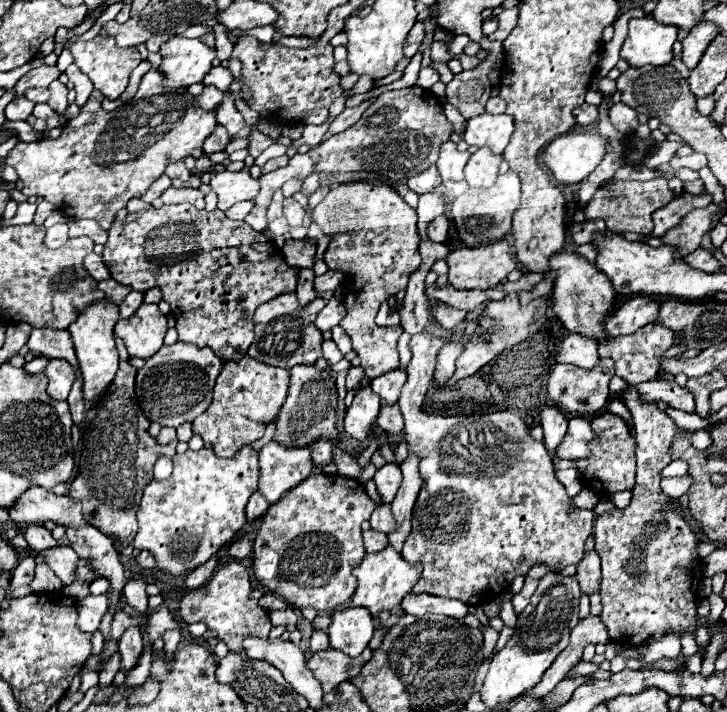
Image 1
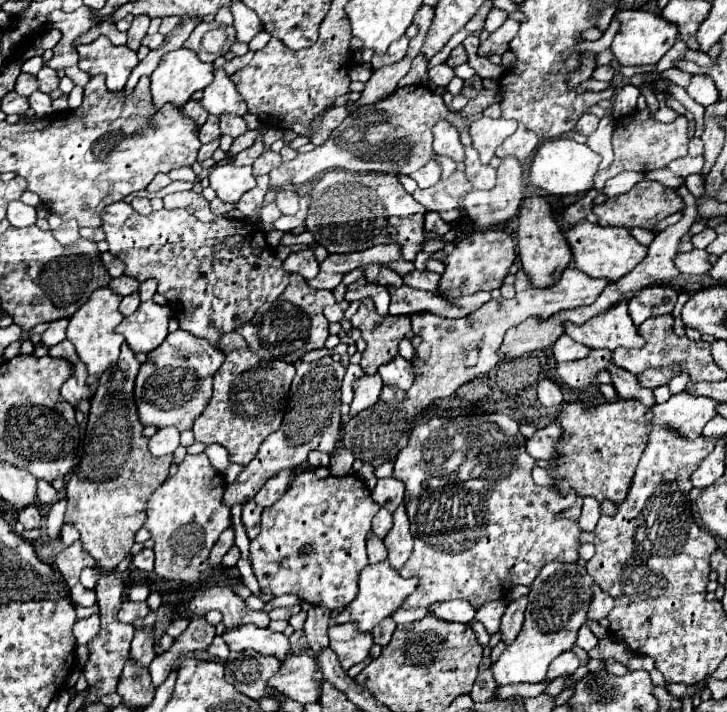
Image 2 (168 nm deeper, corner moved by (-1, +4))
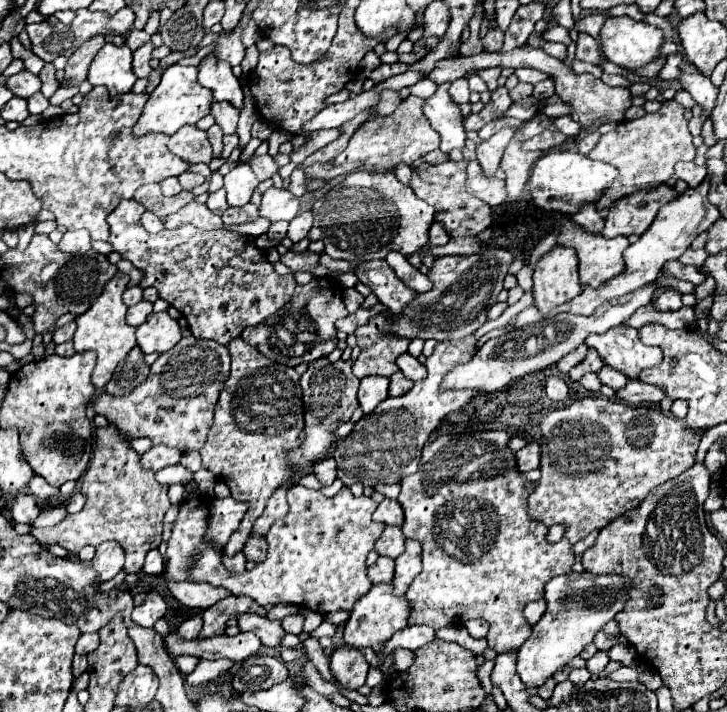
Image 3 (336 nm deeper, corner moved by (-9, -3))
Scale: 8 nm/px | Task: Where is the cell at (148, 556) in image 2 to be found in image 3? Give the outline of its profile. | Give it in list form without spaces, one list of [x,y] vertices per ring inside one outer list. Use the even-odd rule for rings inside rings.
[[[152,549],[148,555],[146,555],[146,563],[144,563],[144,573],[150,573],[150,575],[162,575],[162,555],[158,549]]]

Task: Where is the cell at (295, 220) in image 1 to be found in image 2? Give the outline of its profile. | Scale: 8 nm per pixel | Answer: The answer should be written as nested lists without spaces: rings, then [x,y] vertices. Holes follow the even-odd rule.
[[[280,190],[276,200],[282,214],[296,214],[298,212],[298,194],[292,190]]]

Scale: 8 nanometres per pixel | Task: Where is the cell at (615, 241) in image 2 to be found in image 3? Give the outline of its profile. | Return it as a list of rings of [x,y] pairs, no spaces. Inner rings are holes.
[[[566,219],[562,223],[558,223],[554,229],[558,229],[558,245],[560,247],[572,247],[576,251],[578,271],[580,271],[580,283],[582,285],[598,287],[604,281],[612,279],[614,275],[622,273],[622,267],[624,267],[622,251],[630,245],[626,237],[604,239],[602,235],[586,235],[586,231],[582,231],[582,227],[576,227],[576,223],[572,223],[572,221],[566,223]]]

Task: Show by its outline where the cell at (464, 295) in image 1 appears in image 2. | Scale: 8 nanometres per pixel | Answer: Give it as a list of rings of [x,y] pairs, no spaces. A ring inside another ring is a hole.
[[[414,270],[412,274],[408,274],[404,278],[404,284],[412,286],[412,288],[418,288],[418,290],[428,290],[428,292],[438,294],[438,290],[440,290],[440,278],[442,278],[440,274],[434,274],[434,272],[428,272],[428,270],[424,270],[424,272]]]

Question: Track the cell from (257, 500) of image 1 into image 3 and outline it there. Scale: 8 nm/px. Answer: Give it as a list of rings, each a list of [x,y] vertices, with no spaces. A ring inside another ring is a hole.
[[[250,535],[246,547],[242,549],[246,561],[252,561],[252,563],[262,563],[266,559],[266,539],[258,539],[254,535]]]

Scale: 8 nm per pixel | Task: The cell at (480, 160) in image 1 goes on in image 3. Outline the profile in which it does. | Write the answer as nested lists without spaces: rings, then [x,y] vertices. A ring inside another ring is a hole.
[[[470,161],[466,169],[466,191],[476,195],[490,207],[502,205],[506,201],[506,183],[496,177],[486,177],[478,161]]]

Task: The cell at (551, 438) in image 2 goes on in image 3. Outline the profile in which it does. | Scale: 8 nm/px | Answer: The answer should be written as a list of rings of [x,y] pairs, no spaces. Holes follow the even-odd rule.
[[[528,443],[524,449],[514,453],[516,465],[520,473],[526,473],[530,469],[538,469],[540,465],[540,443]]]

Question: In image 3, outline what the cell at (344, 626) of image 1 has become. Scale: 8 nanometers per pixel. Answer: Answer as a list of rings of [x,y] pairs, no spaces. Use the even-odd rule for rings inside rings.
[[[338,647],[330,657],[330,671],[344,689],[360,689],[366,683],[366,673],[370,665],[366,663],[360,649]]]

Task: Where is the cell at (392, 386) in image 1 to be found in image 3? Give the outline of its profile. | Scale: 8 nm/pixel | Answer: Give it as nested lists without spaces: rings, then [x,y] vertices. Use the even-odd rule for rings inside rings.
[[[402,353],[402,355],[396,359],[396,363],[398,363],[400,371],[402,371],[408,379],[412,379],[412,381],[420,381],[420,379],[426,377],[426,367],[424,367],[416,357],[412,357],[412,355],[408,355],[408,353]]]

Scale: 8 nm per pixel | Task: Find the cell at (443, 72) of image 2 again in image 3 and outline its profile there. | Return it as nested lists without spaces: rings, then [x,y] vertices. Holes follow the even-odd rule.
[[[456,79],[452,81],[450,85],[450,97],[456,101],[456,103],[468,103],[468,97],[470,97],[470,89],[468,89],[468,79]]]

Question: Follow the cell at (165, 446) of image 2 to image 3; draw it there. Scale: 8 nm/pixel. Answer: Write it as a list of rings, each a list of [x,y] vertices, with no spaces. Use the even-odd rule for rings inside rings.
[[[158,445],[158,447],[152,447],[148,453],[142,455],[140,465],[142,465],[142,469],[160,471],[160,469],[164,469],[168,465],[176,465],[180,461],[180,457],[182,457],[182,453],[178,449]]]

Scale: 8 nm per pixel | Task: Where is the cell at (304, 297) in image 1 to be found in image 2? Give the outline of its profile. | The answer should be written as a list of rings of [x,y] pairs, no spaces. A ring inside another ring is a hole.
[[[310,248],[292,252],[292,254],[284,260],[284,268],[286,268],[288,272],[300,274],[300,276],[306,278],[306,280],[316,278],[316,274],[318,274],[318,262],[316,262],[314,252],[312,252]]]

